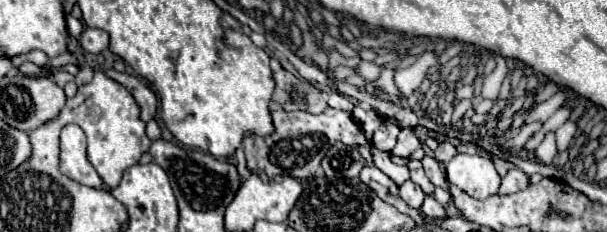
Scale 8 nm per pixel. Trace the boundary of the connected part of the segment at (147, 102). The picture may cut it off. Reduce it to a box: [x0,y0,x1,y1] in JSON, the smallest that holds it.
[104,69,156,123]

